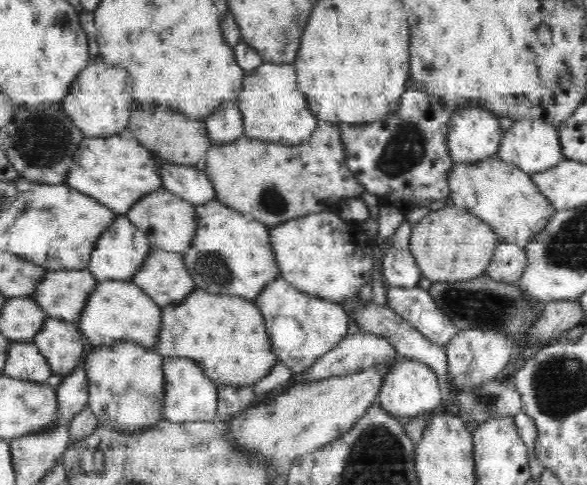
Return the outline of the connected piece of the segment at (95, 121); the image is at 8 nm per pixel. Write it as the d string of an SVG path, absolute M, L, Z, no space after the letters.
M98 55L87 64L70 86L70 92L62 100L60 108L79 127L85 137L110 137L127 133L130 112L135 108L125 82L125 70L117 70L113 64Z

